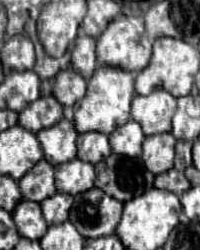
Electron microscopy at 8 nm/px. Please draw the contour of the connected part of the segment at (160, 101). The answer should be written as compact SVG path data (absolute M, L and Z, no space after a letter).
M155 89L151 95L135 95L131 101L131 119L135 119L145 135L171 131L171 119L177 99L165 89Z

